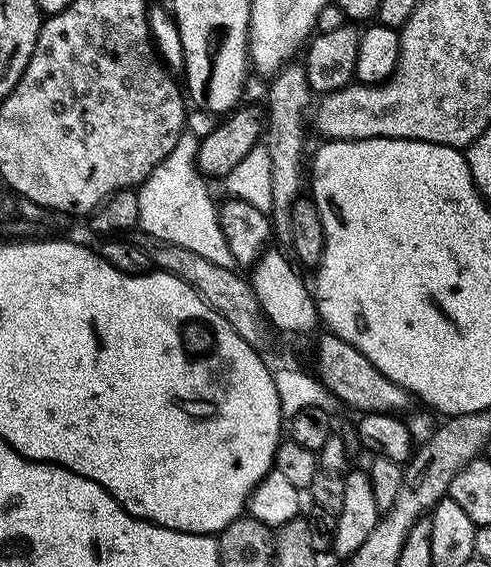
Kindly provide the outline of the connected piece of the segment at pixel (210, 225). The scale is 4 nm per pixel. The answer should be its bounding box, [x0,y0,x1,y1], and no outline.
[137,134,237,269]

